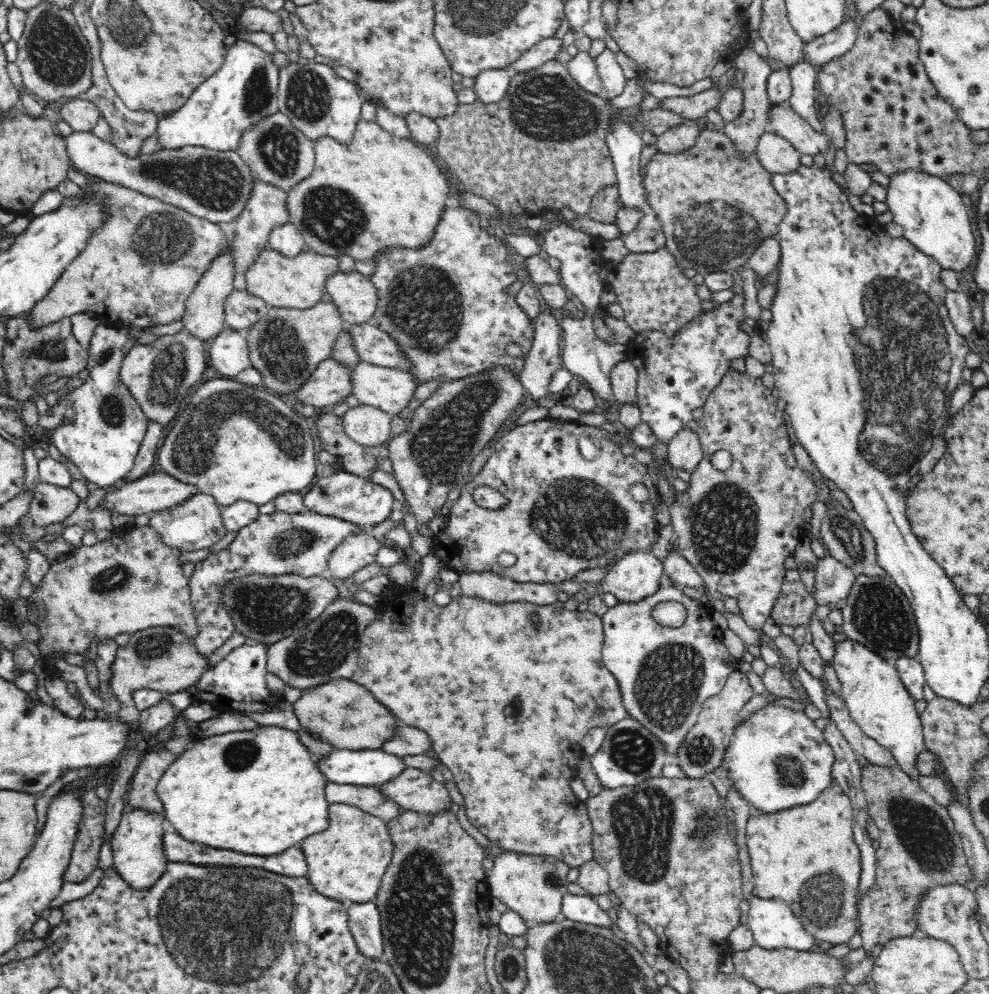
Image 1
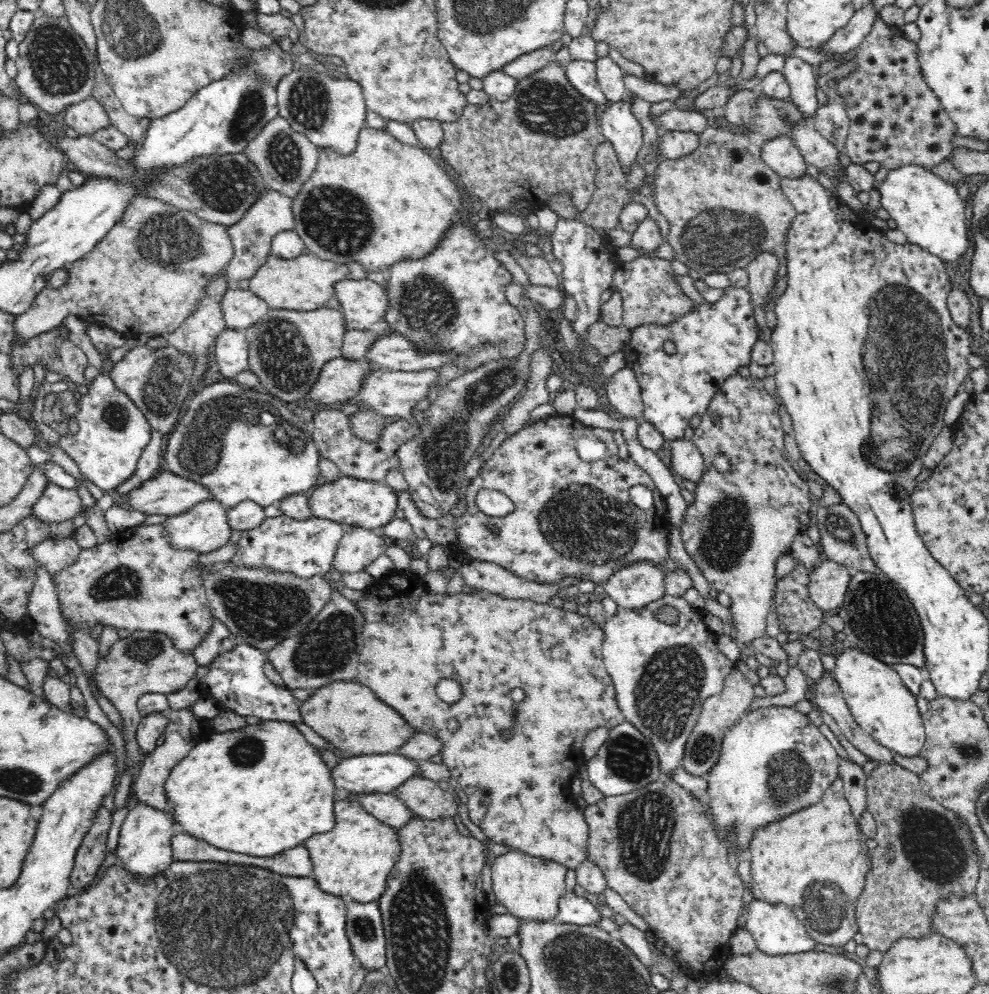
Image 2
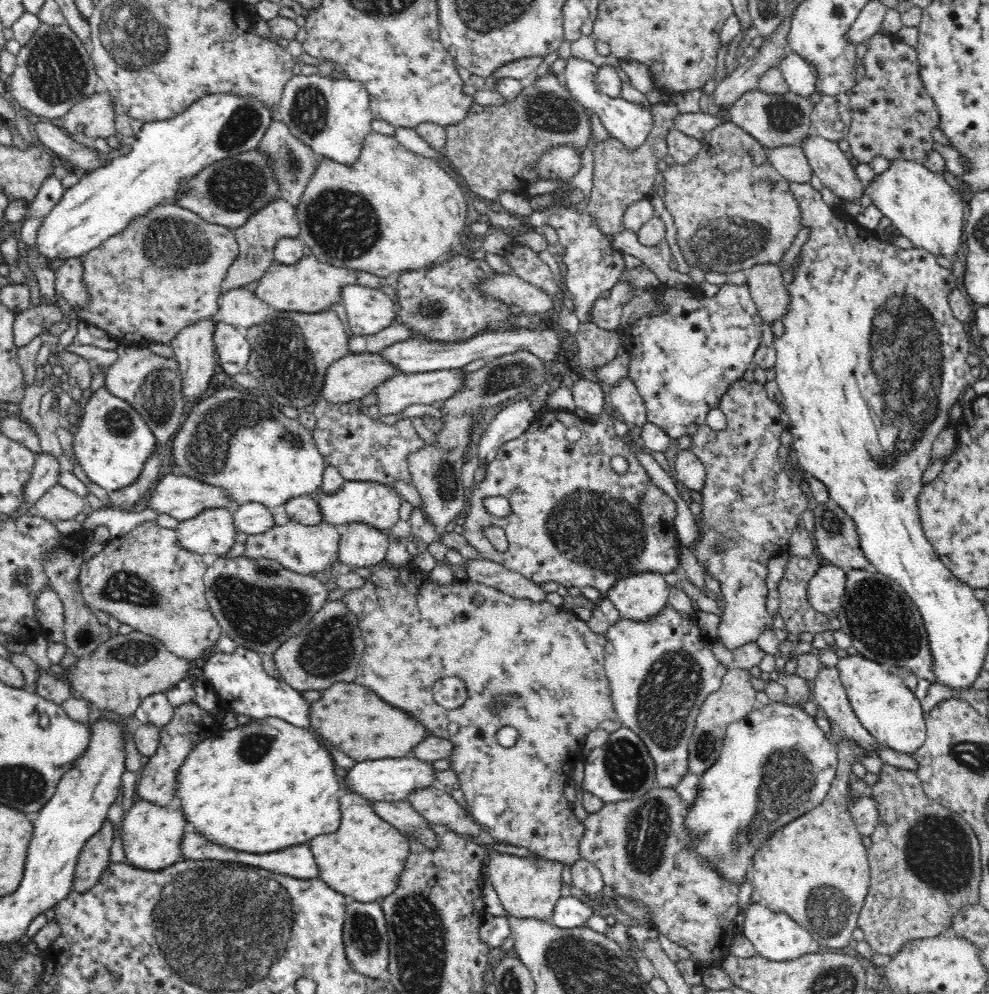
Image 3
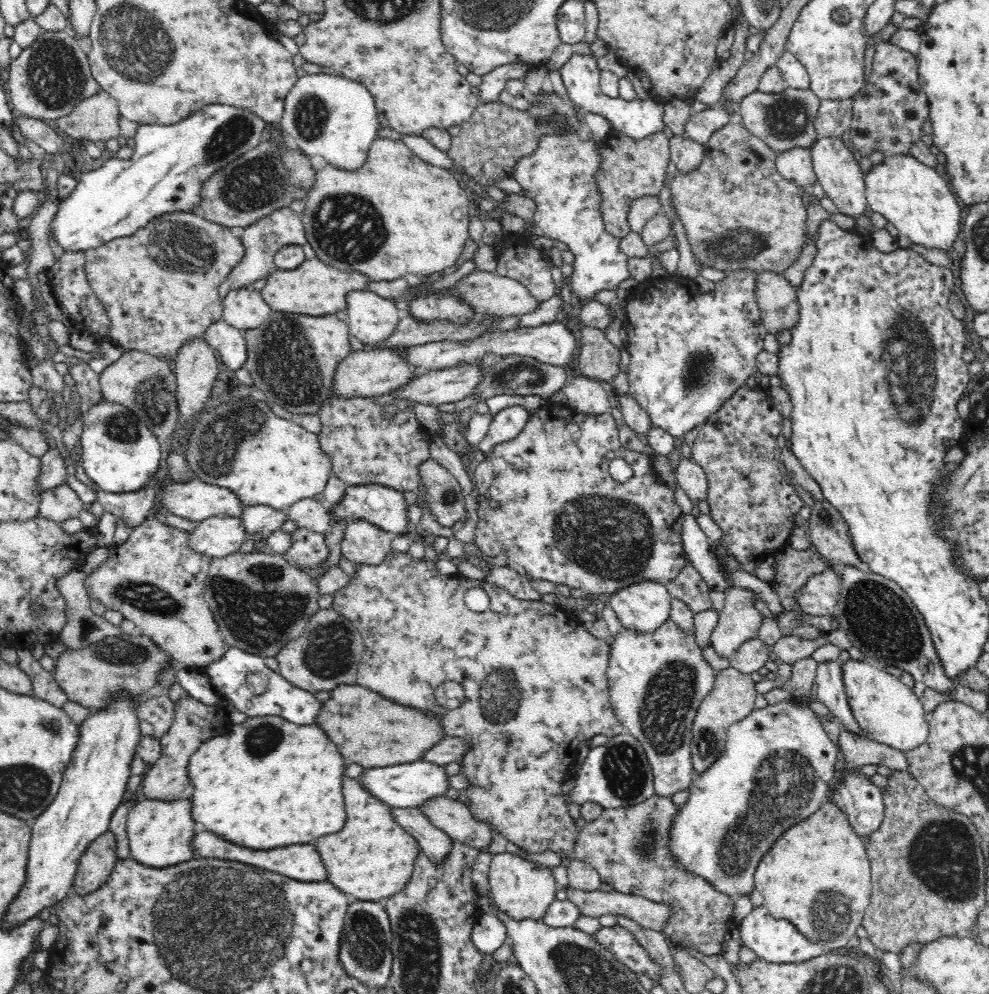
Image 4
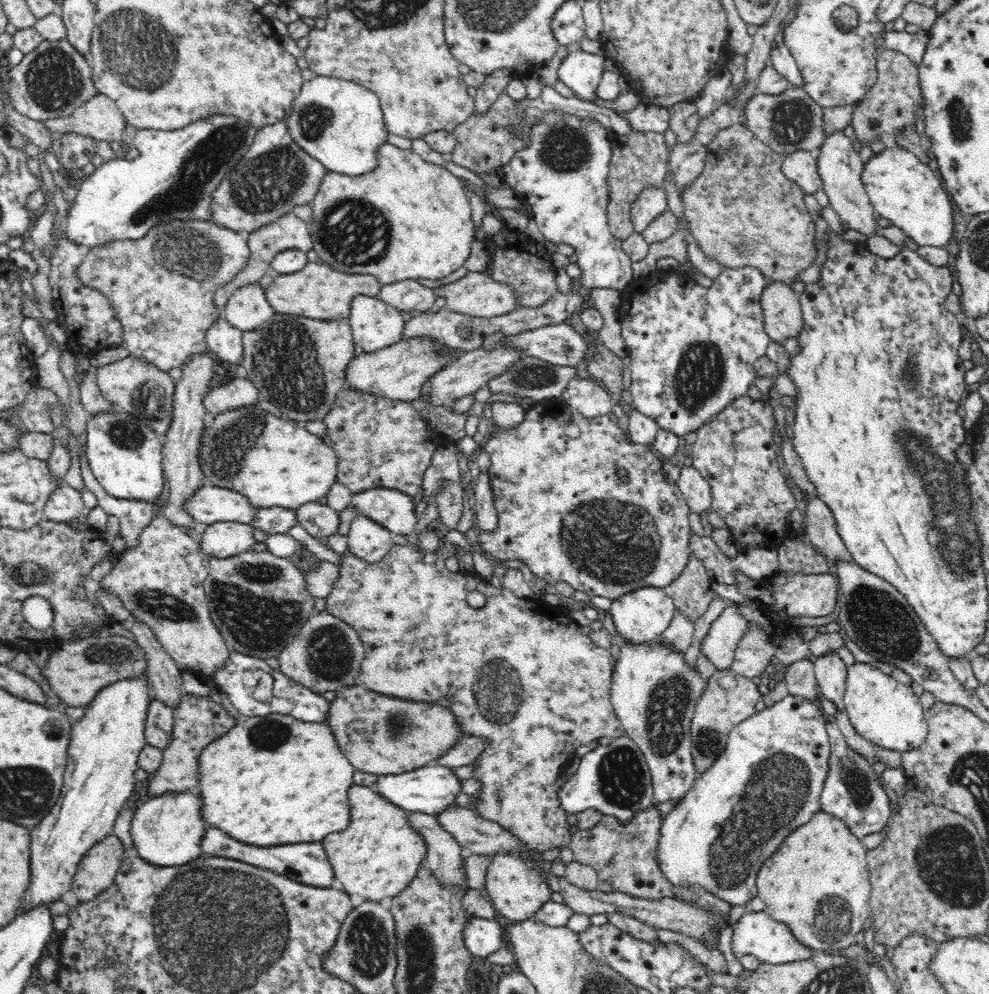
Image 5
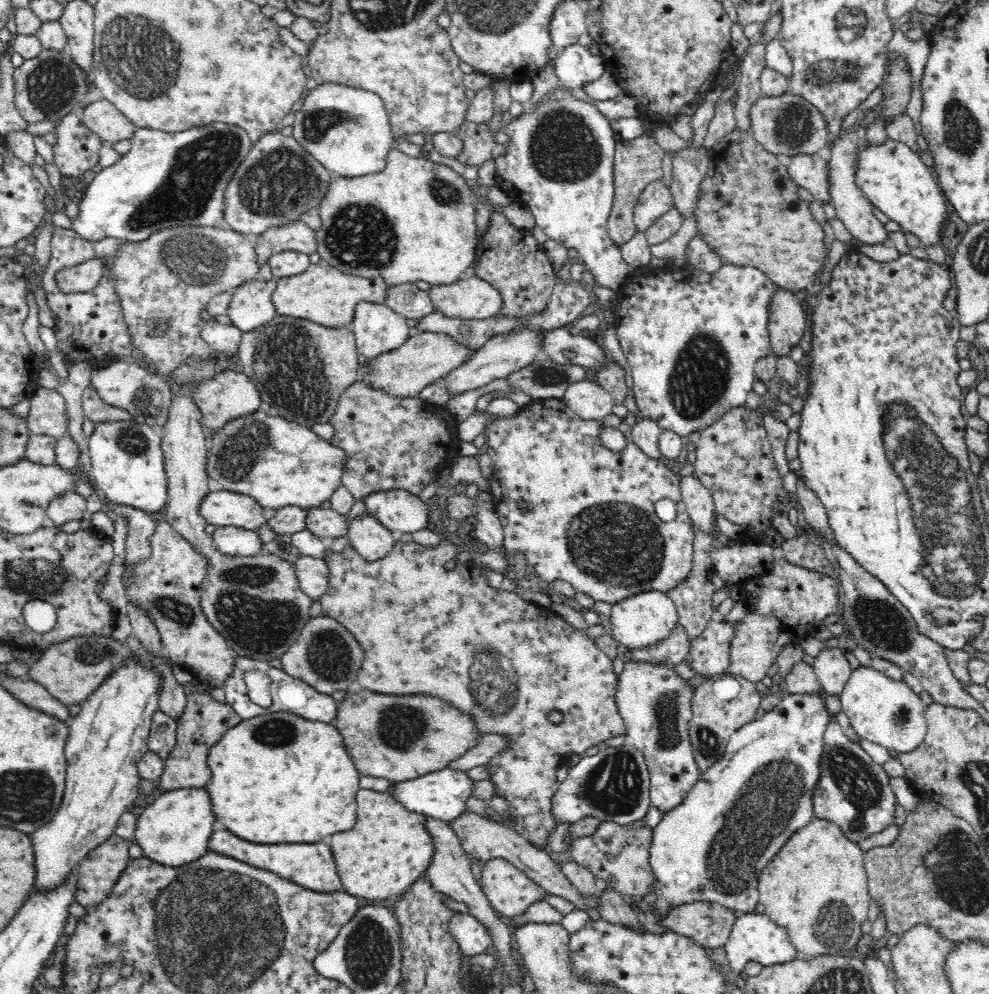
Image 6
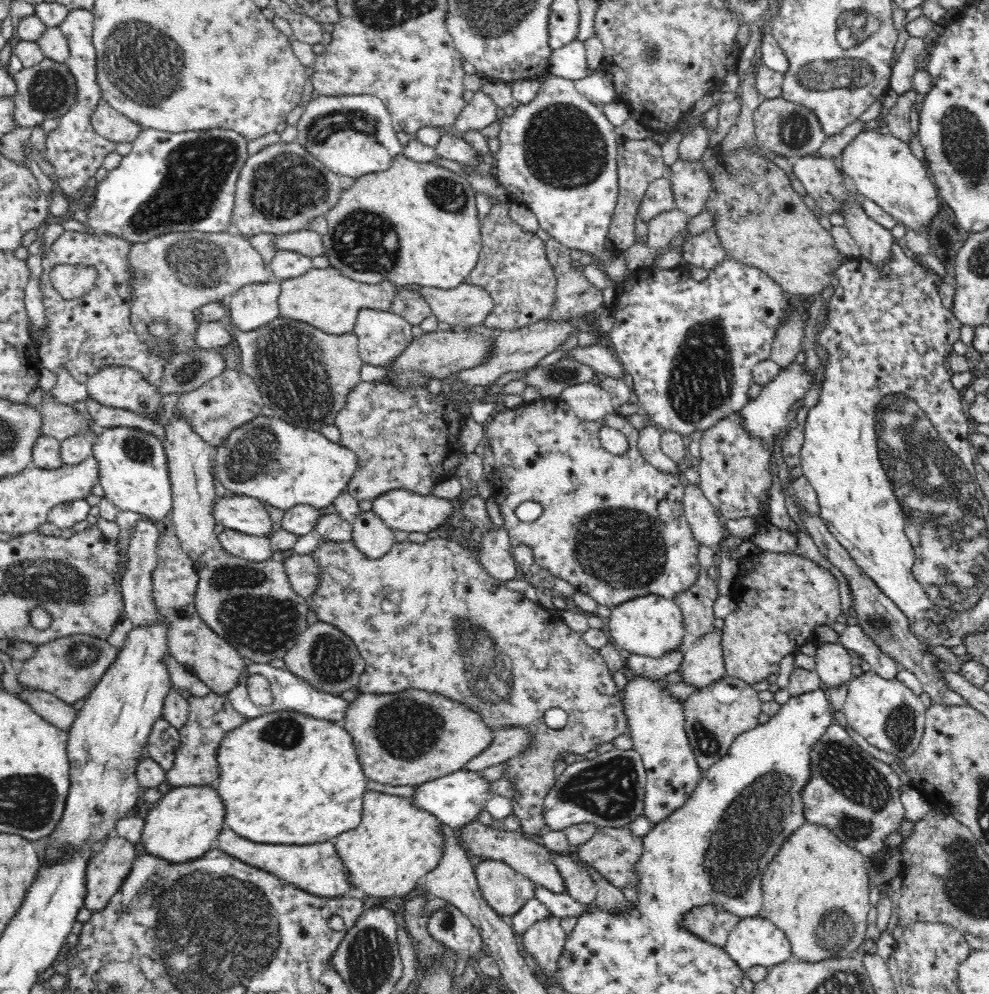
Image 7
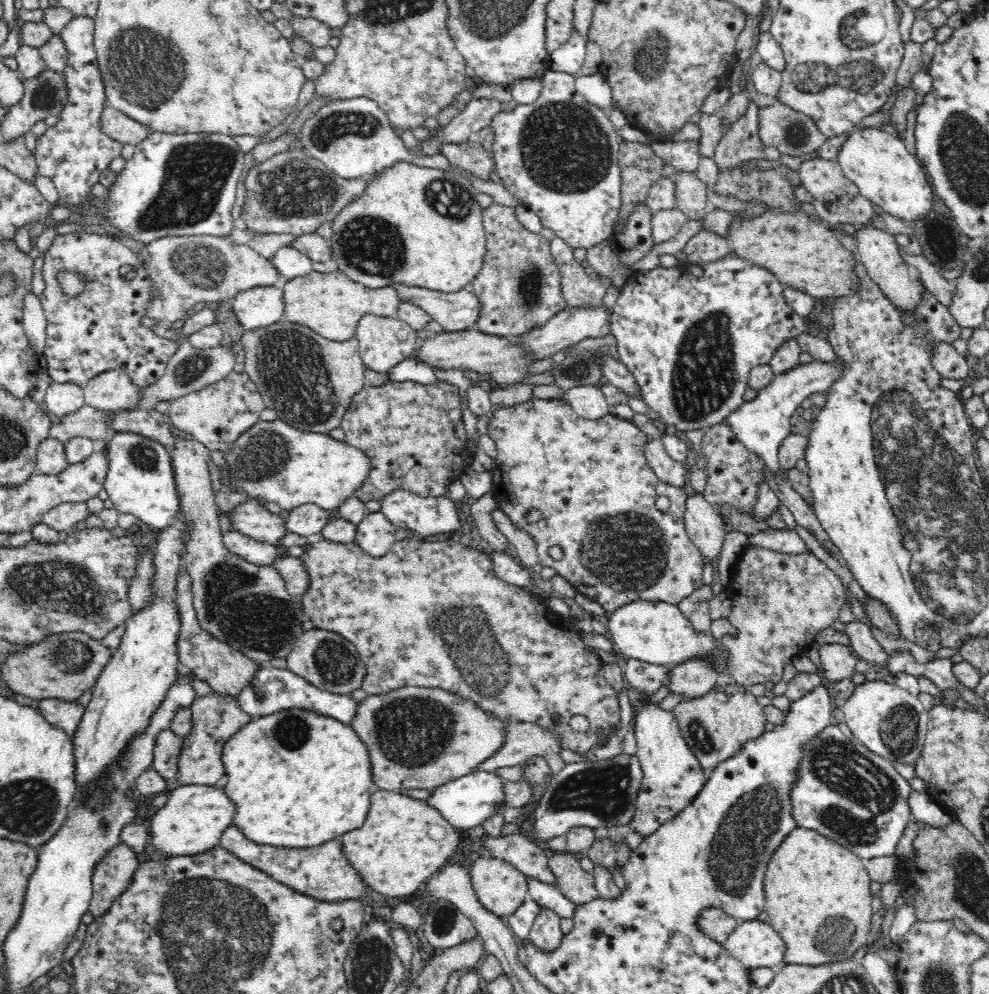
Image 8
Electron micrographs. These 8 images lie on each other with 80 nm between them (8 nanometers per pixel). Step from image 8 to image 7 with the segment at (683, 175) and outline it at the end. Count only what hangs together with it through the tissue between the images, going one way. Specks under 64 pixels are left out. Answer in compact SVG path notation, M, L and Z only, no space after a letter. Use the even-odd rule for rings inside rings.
M678 159L667 174L673 190L675 209L684 212L690 219L702 214L711 194L711 181L704 173L702 161Z

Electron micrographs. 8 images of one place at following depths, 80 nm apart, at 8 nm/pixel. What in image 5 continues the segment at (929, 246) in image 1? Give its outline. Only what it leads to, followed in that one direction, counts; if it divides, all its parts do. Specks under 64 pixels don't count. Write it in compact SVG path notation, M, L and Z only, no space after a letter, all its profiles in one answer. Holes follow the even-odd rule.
M890 142L885 150L880 153L872 152L868 162L863 162L860 180L864 190L868 193L870 201L875 206L874 211L882 218L888 219L891 224L898 226L905 236L914 240L918 246L945 247L952 238L952 226L954 226L954 204L943 186L938 173L919 159L914 153L894 142Z

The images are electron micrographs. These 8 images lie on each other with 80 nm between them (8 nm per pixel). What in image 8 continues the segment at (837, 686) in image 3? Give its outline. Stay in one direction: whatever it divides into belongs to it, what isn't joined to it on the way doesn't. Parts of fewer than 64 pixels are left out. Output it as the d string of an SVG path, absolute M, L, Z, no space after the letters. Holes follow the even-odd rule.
M837 643L820 645L820 660L826 670L826 683L834 685L854 674L856 658L850 653L851 648Z

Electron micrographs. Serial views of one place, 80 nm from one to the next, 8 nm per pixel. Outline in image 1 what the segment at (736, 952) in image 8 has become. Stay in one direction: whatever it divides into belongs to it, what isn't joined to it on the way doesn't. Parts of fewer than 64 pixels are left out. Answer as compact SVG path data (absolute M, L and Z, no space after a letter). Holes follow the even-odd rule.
M753 896L748 900L749 913L744 922L752 931L755 944L764 950L788 948L793 951L809 951L814 944L814 937L806 931L796 913L787 901L780 899L763 899Z

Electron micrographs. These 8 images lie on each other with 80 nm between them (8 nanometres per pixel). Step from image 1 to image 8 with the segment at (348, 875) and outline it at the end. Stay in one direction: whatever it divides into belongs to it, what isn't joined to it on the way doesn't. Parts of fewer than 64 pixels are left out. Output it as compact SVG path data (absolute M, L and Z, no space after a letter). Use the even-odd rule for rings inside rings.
M378 788L378 792L374 792L370 800L372 800L372 808L370 808L372 812L368 812L368 818L362 828L342 836L342 850L349 863L374 892L380 892L384 896L408 896L418 890L422 882L427 882L456 854L456 850L461 848L458 846L460 834L456 827L452 827L448 820L444 819L437 808L401 791L385 791Z

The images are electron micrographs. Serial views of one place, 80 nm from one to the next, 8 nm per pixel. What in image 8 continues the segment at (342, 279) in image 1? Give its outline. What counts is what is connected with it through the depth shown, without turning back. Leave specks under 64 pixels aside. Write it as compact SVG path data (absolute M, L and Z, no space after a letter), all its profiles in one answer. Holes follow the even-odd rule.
M363 316L359 320L355 338L358 339L360 357L365 368L379 373L387 373L392 367L400 364L400 361L414 357L420 342L416 331L396 316Z

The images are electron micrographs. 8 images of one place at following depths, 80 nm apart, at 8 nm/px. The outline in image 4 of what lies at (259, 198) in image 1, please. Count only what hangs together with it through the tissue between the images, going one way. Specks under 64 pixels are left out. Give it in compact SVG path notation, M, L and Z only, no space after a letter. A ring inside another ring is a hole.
M289 207L276 210L270 216L244 228L244 236L242 236L241 241L245 248L244 256L220 285L220 300L223 300L232 289L250 288L256 280L272 274L277 269L273 258L283 246L309 244L301 218Z

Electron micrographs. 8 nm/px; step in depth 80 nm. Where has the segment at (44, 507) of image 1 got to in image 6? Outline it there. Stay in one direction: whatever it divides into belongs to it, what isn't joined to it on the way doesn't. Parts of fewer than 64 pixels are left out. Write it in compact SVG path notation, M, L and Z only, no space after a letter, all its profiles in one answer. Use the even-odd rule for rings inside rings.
M64 493L56 497L45 510L49 524L62 526L72 520L82 521L87 510L87 500L79 493Z

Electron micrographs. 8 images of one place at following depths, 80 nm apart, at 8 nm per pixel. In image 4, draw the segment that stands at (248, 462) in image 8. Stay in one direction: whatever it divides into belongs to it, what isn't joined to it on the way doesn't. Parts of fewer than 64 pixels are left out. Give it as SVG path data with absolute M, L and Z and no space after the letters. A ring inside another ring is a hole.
M258 400L228 401L208 414L199 416L189 436L187 461L200 481L229 488L245 506L268 505L276 510L286 510L303 498L314 498L324 492L329 481L332 461L323 451L319 437L304 429L296 419L284 419L276 416L264 402Z

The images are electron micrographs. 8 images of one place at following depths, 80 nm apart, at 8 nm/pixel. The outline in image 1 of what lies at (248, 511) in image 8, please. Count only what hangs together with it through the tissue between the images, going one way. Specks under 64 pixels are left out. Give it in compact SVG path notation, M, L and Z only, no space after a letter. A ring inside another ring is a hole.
M156 469L151 475L143 476L134 482L120 483L112 489L108 489L103 499L103 506L109 510L116 510L120 514L152 514L160 511L167 511L185 500L191 499L191 496L199 492L199 488L193 484L186 484L178 480L175 476L170 476L167 472Z

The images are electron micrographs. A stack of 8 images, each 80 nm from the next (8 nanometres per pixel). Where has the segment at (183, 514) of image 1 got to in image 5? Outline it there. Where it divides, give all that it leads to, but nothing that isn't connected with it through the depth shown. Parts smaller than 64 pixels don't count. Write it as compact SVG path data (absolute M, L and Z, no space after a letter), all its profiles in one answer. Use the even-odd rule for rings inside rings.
M232 521L209 524L199 536L202 552L218 559L252 552L252 547L257 543L254 540L252 526Z

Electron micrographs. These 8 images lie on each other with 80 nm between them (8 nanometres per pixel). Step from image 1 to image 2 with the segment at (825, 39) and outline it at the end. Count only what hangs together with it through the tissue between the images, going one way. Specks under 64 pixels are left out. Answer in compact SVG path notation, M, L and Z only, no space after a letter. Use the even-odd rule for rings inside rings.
M866 1L861 9L848 21L844 28L838 29L823 46L825 52L850 52L861 46L865 38L872 32L878 22L879 9L872 2Z

